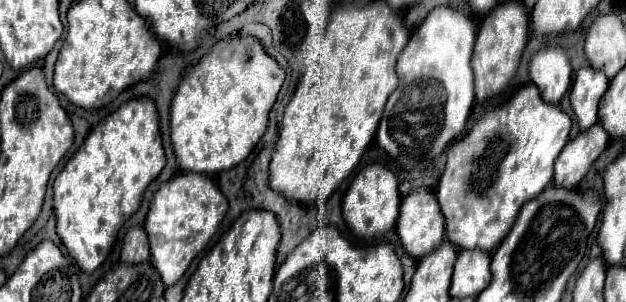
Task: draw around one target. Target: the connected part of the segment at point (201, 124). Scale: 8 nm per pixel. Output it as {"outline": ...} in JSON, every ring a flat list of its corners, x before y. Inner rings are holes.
{"outline":[[237,35,219,39,207,55,203,55,195,65,191,65,185,75,181,77,171,107,169,107,169,121,171,121,171,143,177,157,177,163,183,171,207,173,215,175,219,171,227,171,239,165,257,145,267,129,269,111,277,99,277,93,285,81,285,71,279,63,269,57,257,37,251,35]]}

